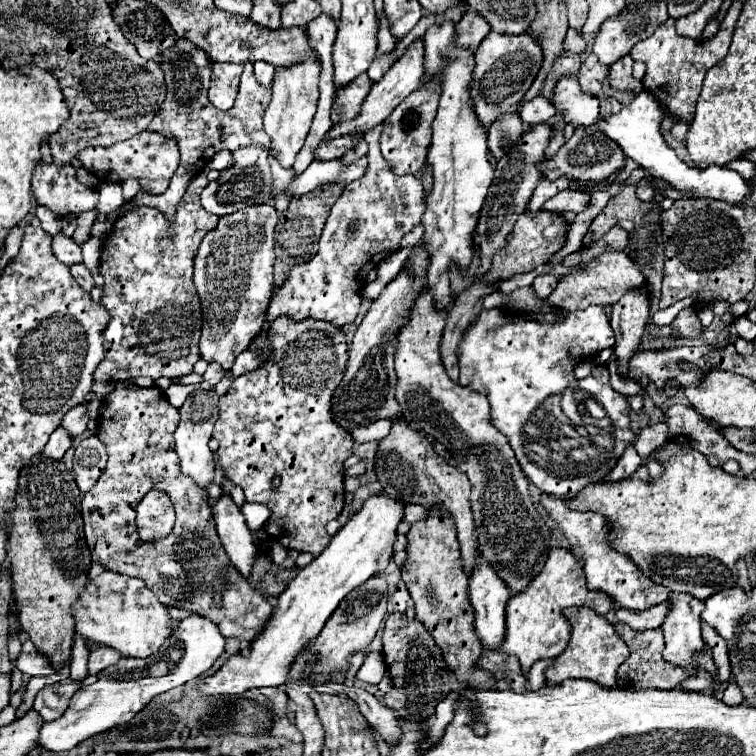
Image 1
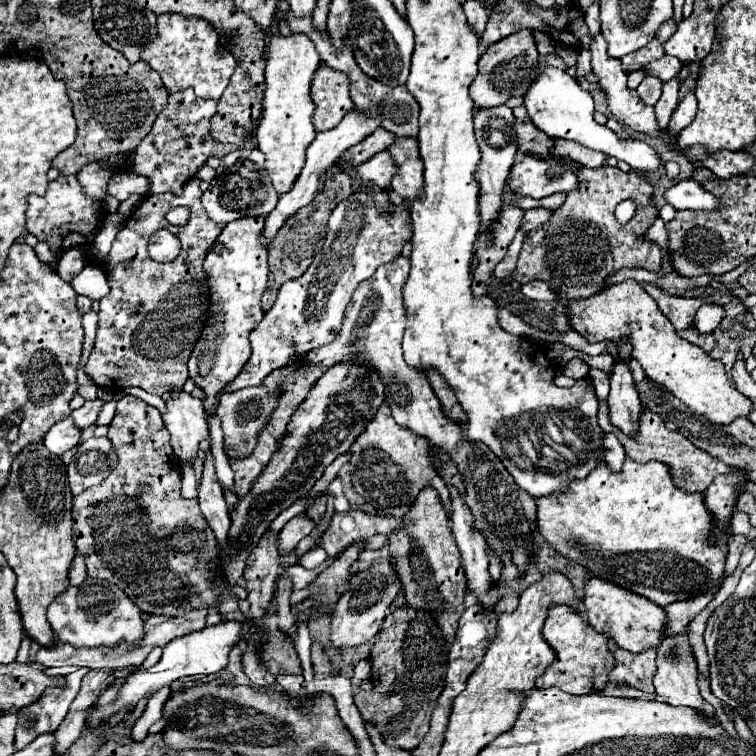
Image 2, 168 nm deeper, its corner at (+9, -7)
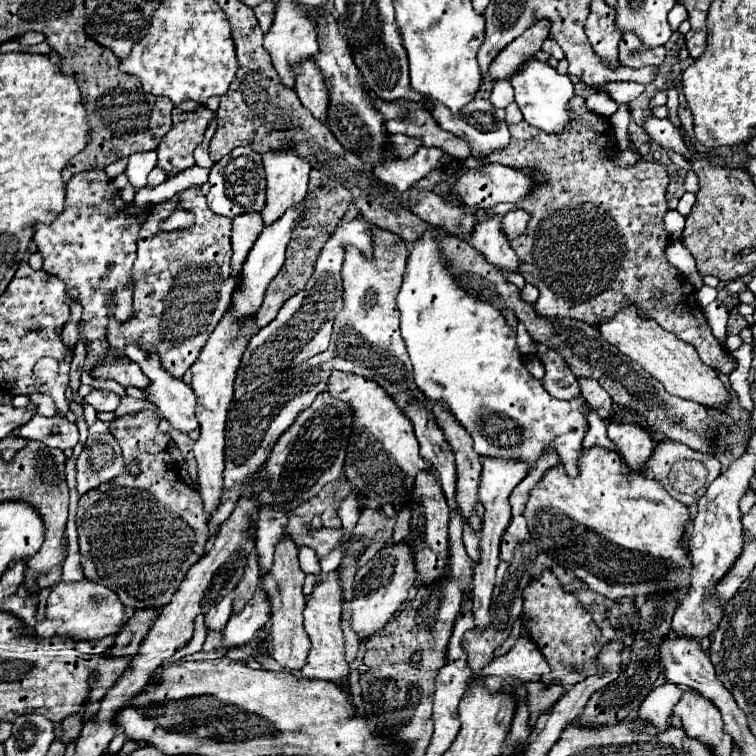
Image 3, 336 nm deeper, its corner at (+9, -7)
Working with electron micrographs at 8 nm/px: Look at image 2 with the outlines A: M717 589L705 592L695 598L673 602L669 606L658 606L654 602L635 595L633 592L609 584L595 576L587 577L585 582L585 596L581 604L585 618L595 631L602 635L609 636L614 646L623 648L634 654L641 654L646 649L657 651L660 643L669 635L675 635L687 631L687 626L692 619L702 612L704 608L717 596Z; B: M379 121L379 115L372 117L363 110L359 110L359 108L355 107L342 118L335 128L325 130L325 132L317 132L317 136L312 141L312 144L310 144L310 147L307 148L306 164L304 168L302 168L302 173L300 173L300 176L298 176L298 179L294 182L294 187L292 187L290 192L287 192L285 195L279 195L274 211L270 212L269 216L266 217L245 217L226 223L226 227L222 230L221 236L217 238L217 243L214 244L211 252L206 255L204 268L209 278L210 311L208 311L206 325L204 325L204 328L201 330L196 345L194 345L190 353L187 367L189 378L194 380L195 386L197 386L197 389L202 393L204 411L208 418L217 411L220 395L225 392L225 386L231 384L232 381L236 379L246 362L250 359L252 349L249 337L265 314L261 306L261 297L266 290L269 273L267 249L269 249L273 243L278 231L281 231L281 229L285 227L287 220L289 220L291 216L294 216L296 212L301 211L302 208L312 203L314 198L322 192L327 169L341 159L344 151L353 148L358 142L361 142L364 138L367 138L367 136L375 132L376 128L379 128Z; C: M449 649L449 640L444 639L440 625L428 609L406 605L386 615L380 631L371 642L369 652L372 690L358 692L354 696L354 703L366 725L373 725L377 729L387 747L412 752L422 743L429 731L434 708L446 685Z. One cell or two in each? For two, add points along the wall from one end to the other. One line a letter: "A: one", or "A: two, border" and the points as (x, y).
A: two, border (664, 607), (663, 609), (666, 614), (664, 631), (668, 635)
B: two, border (265, 217), (260, 240), (266, 249)
C: one

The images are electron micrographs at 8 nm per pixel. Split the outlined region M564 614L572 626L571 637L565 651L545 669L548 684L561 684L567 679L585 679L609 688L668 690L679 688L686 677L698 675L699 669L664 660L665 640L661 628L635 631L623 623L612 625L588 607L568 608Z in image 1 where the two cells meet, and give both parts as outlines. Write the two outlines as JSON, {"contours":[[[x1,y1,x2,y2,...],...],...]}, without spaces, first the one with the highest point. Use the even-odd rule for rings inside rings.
{"contours":[[[588,607,568,608,564,614,572,626,571,637,565,651,545,669,547,683,557,685,567,679,585,679,603,687,616,686,617,669,628,659,630,652,614,625]],[[623,623,614,625,619,636,625,641,629,648,628,659,617,669,616,686,625,689,656,688,675,689,679,688,681,681,686,677,698,675,699,669,684,667,670,663,663,658,665,640,661,628,649,629,646,631,635,631]]]}

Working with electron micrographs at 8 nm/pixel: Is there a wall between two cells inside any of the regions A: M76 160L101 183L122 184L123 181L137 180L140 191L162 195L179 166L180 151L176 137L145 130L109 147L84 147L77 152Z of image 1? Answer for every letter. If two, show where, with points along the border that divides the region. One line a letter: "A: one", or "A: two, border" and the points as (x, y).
A: one

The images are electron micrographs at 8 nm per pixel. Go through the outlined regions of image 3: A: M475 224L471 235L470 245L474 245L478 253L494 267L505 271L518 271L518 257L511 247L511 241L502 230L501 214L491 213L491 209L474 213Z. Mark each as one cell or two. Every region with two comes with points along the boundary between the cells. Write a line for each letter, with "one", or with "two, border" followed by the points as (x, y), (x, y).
A: one

